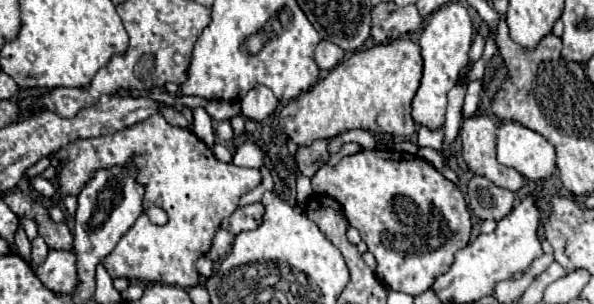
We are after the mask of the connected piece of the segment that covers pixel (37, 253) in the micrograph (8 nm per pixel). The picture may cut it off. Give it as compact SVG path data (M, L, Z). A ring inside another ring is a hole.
M36 236L36 238L32 240L32 262L34 262L34 264L42 264L42 262L46 260L46 256L48 256L48 246L46 246L46 242L44 242L40 236Z

